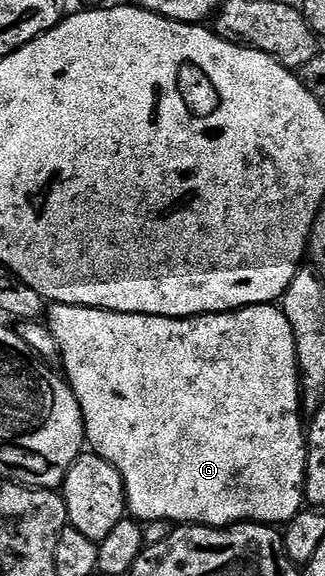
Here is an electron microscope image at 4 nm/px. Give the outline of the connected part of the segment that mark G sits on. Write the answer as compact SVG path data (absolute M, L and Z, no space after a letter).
M56 302L46 307L45 322L50 326L59 345L63 357L61 370L65 381L77 396L83 427L87 433L86 445L106 462L113 464L113 468L117 468L127 493L130 517L143 524L171 522L170 524L233 526L236 522L245 521L285 524L304 509L307 430L299 400L297 348L293 344L293 328L289 328L289 320L285 320L278 305L247 306L244 310L230 310L227 314L199 314L196 318L162 318Z

